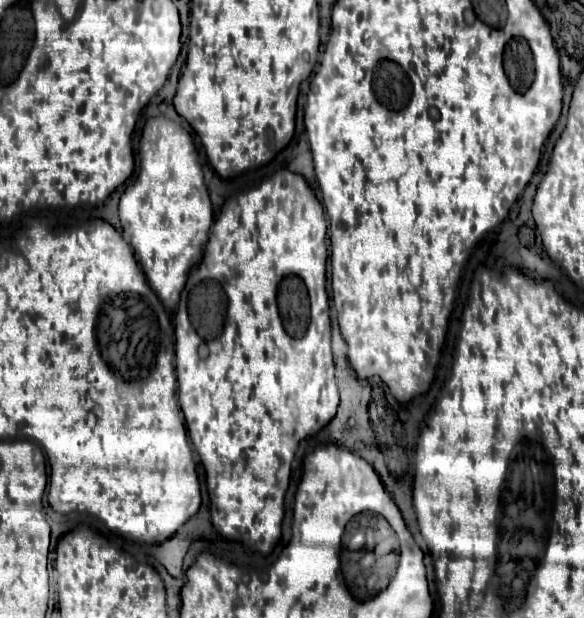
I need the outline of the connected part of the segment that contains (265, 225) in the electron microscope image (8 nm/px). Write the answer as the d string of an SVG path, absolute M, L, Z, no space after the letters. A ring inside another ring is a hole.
M280 170L272 178L264 180L260 186L244 191L230 199L220 212L218 220L210 230L210 240L204 252L204 260L198 268L190 274L186 288L182 292L179 307L175 315L175 371L177 381L177 395L180 408L186 418L188 436L199 455L200 463L206 470L206 484L210 492L210 518L220 536L226 540L236 540L252 550L262 554L270 554L274 544L280 540L280 524L284 518L284 494L288 490L290 476L286 476L286 462L290 460L290 446L298 446L304 438L314 436L320 432L334 416L338 408L338 388L336 388L335 366L332 362L332 348L330 348L330 304L326 292L326 220L324 210L306 180L300 174ZM286 276L300 276L308 286L310 298L310 324L302 340L290 338L280 324L278 306L276 306L276 292L278 282Z

